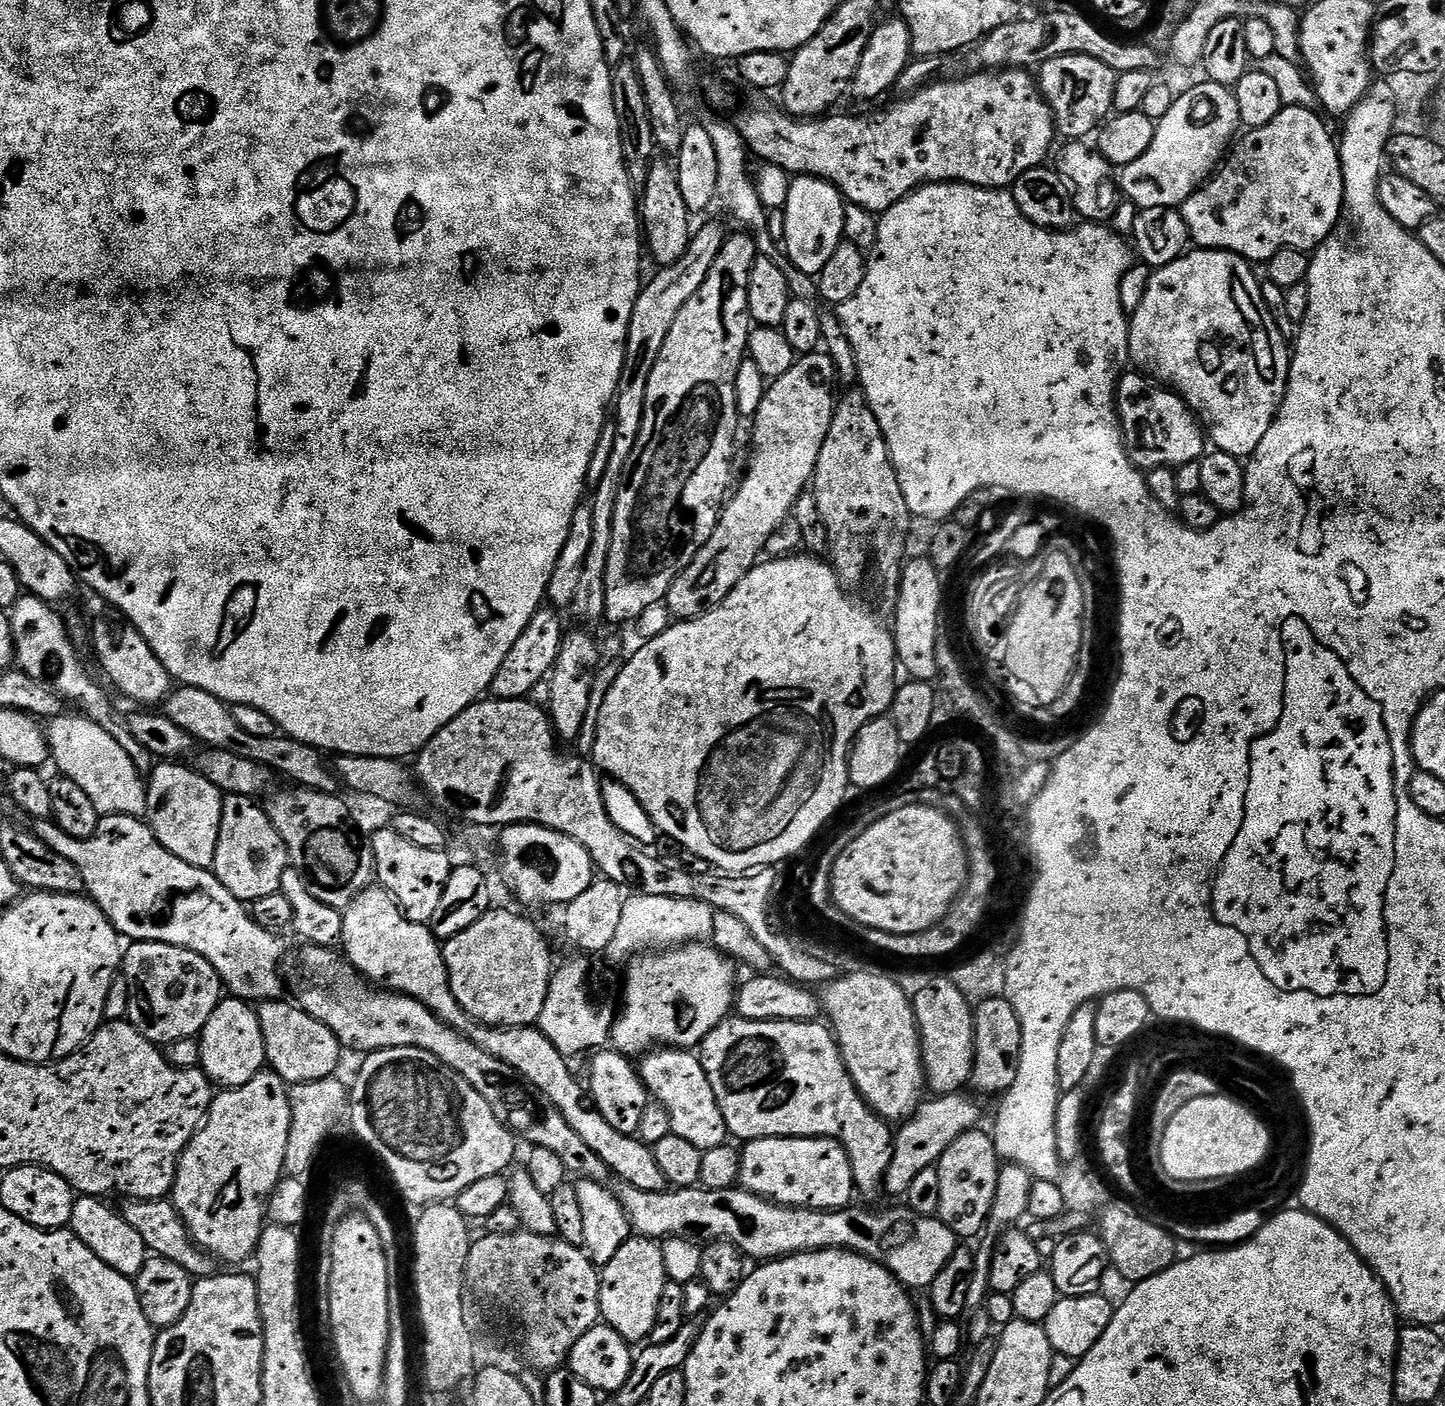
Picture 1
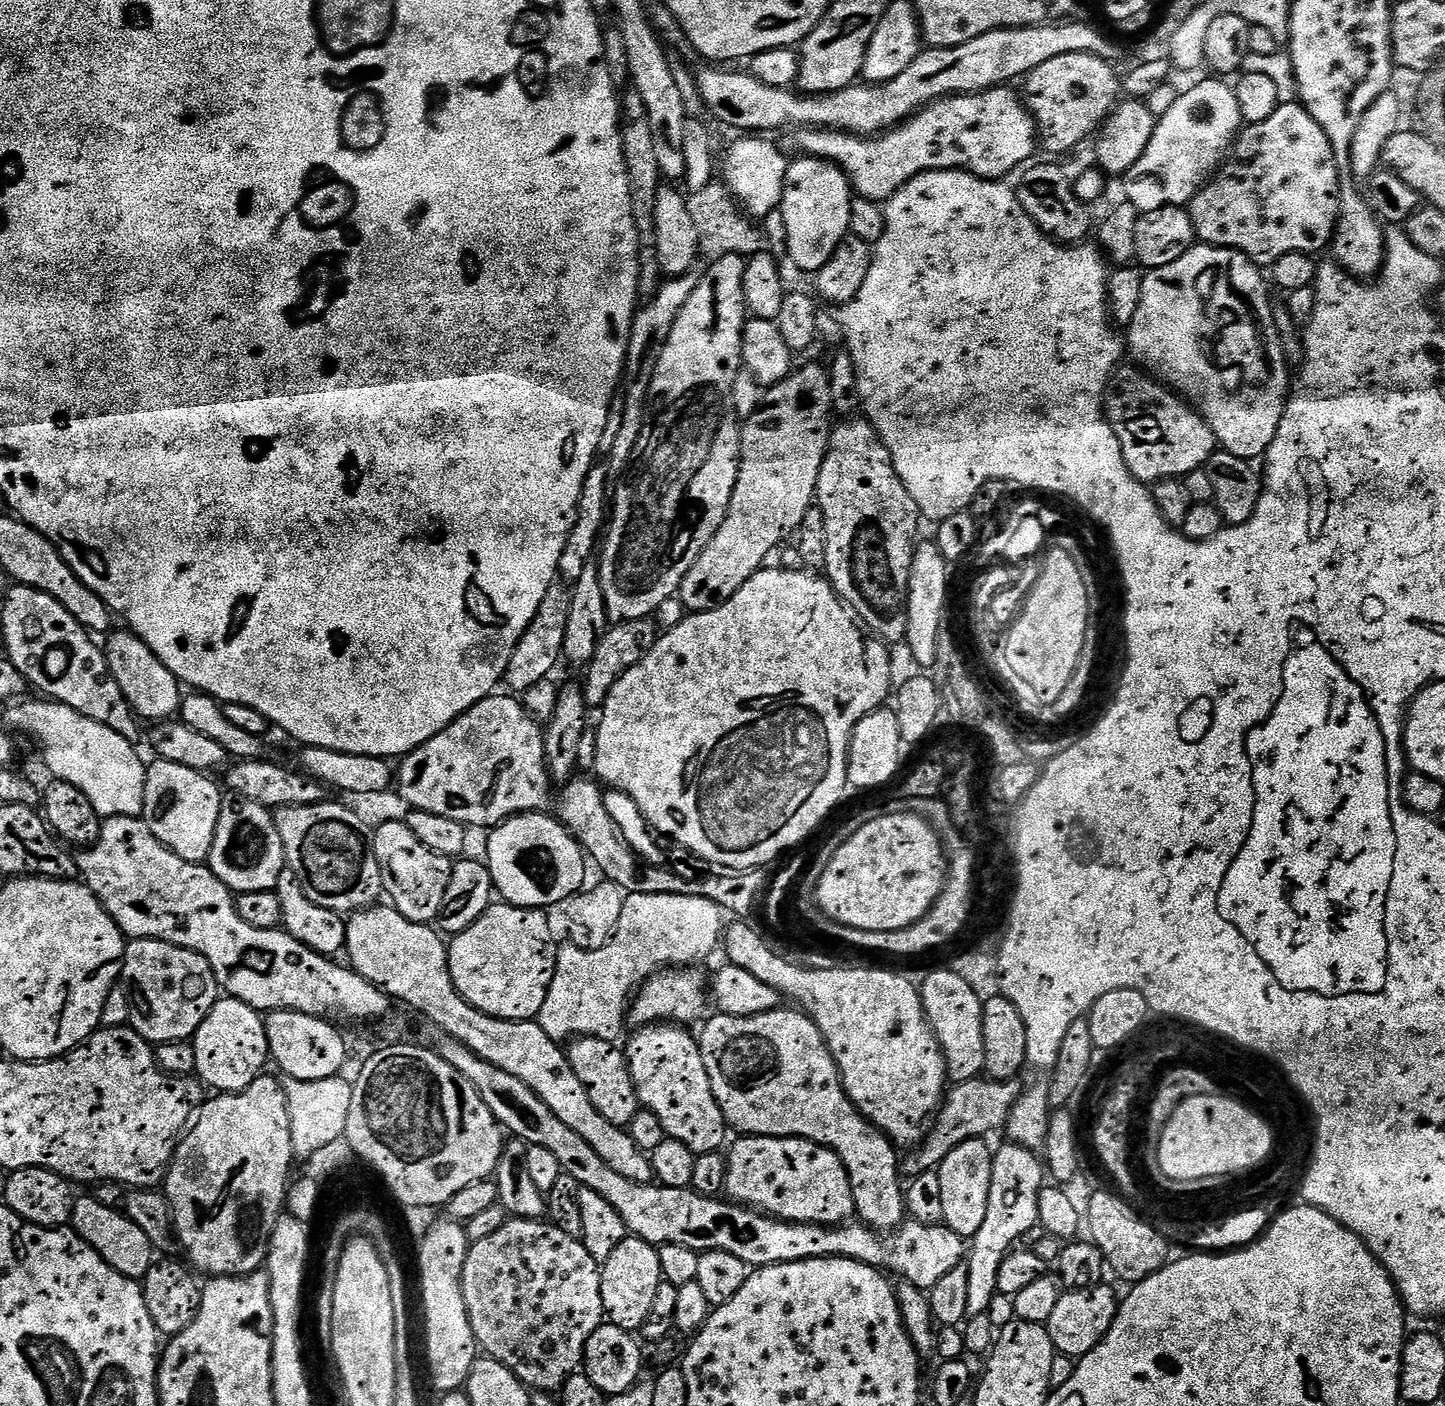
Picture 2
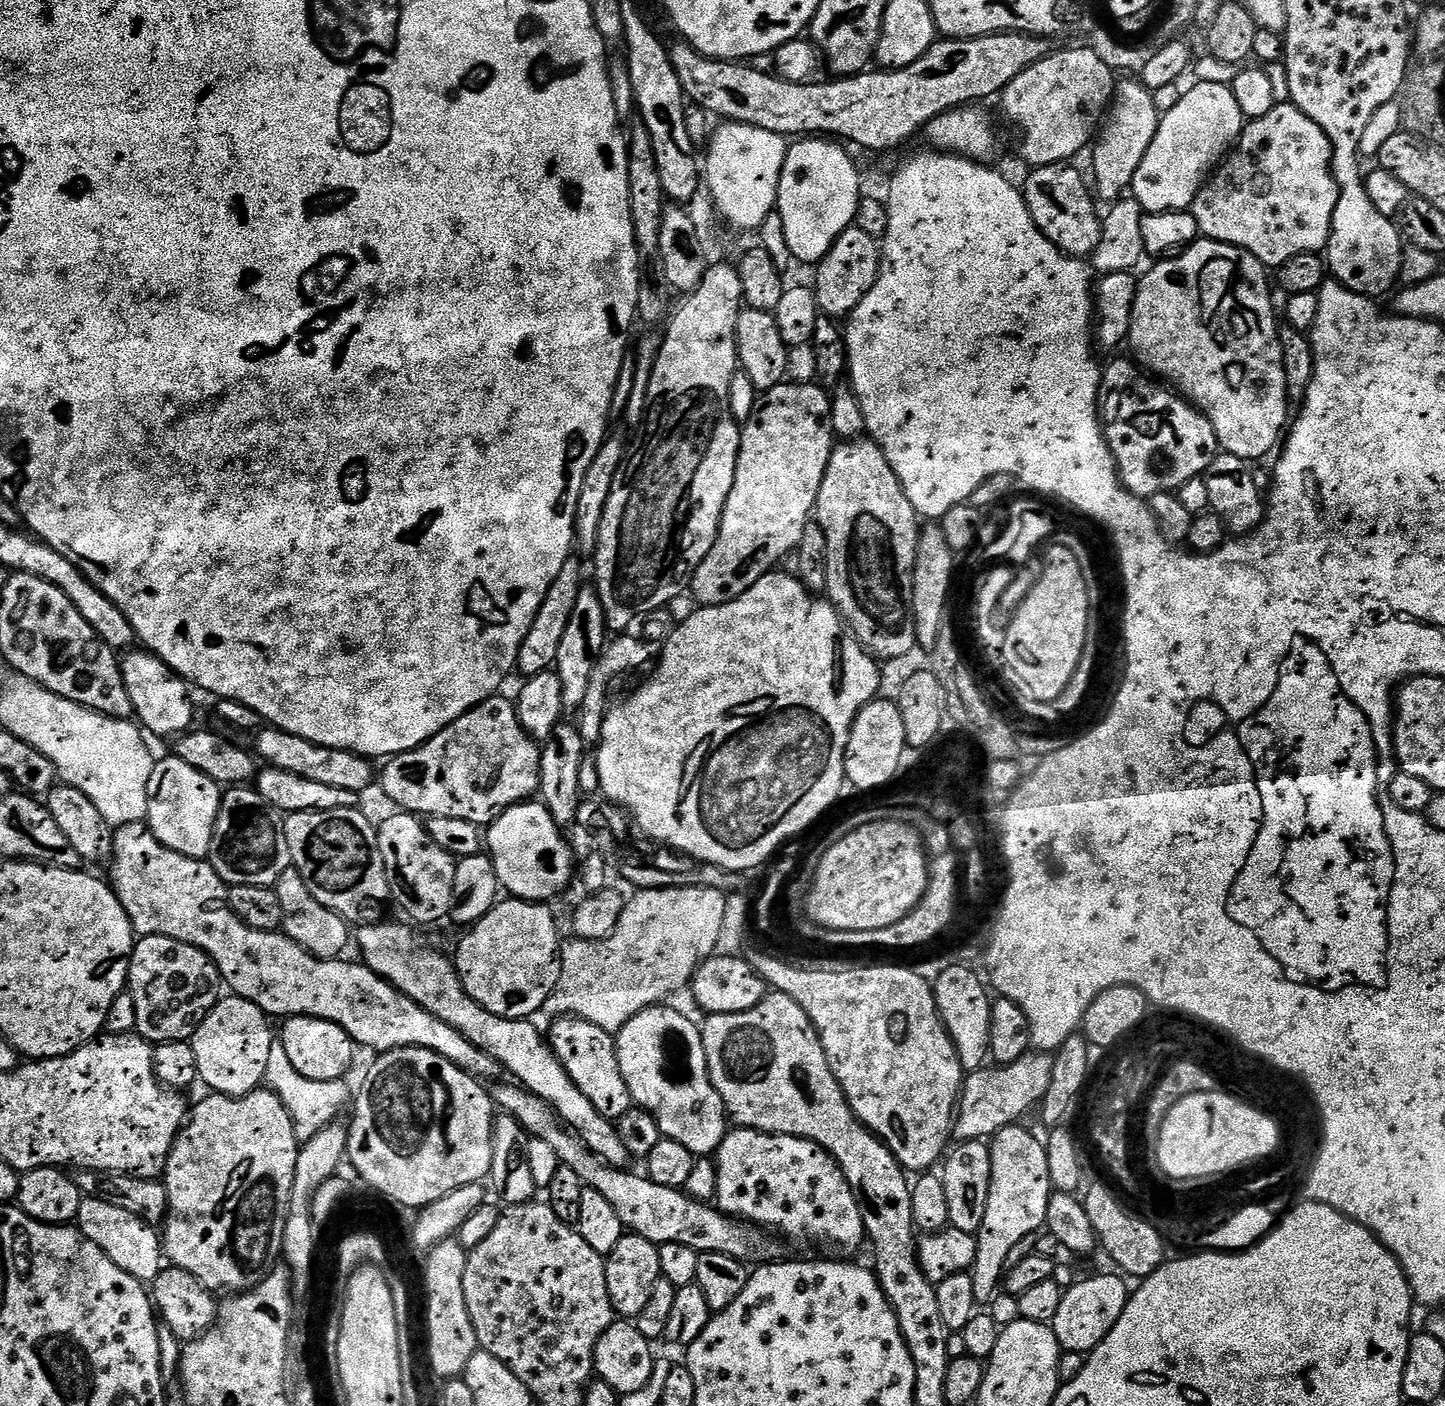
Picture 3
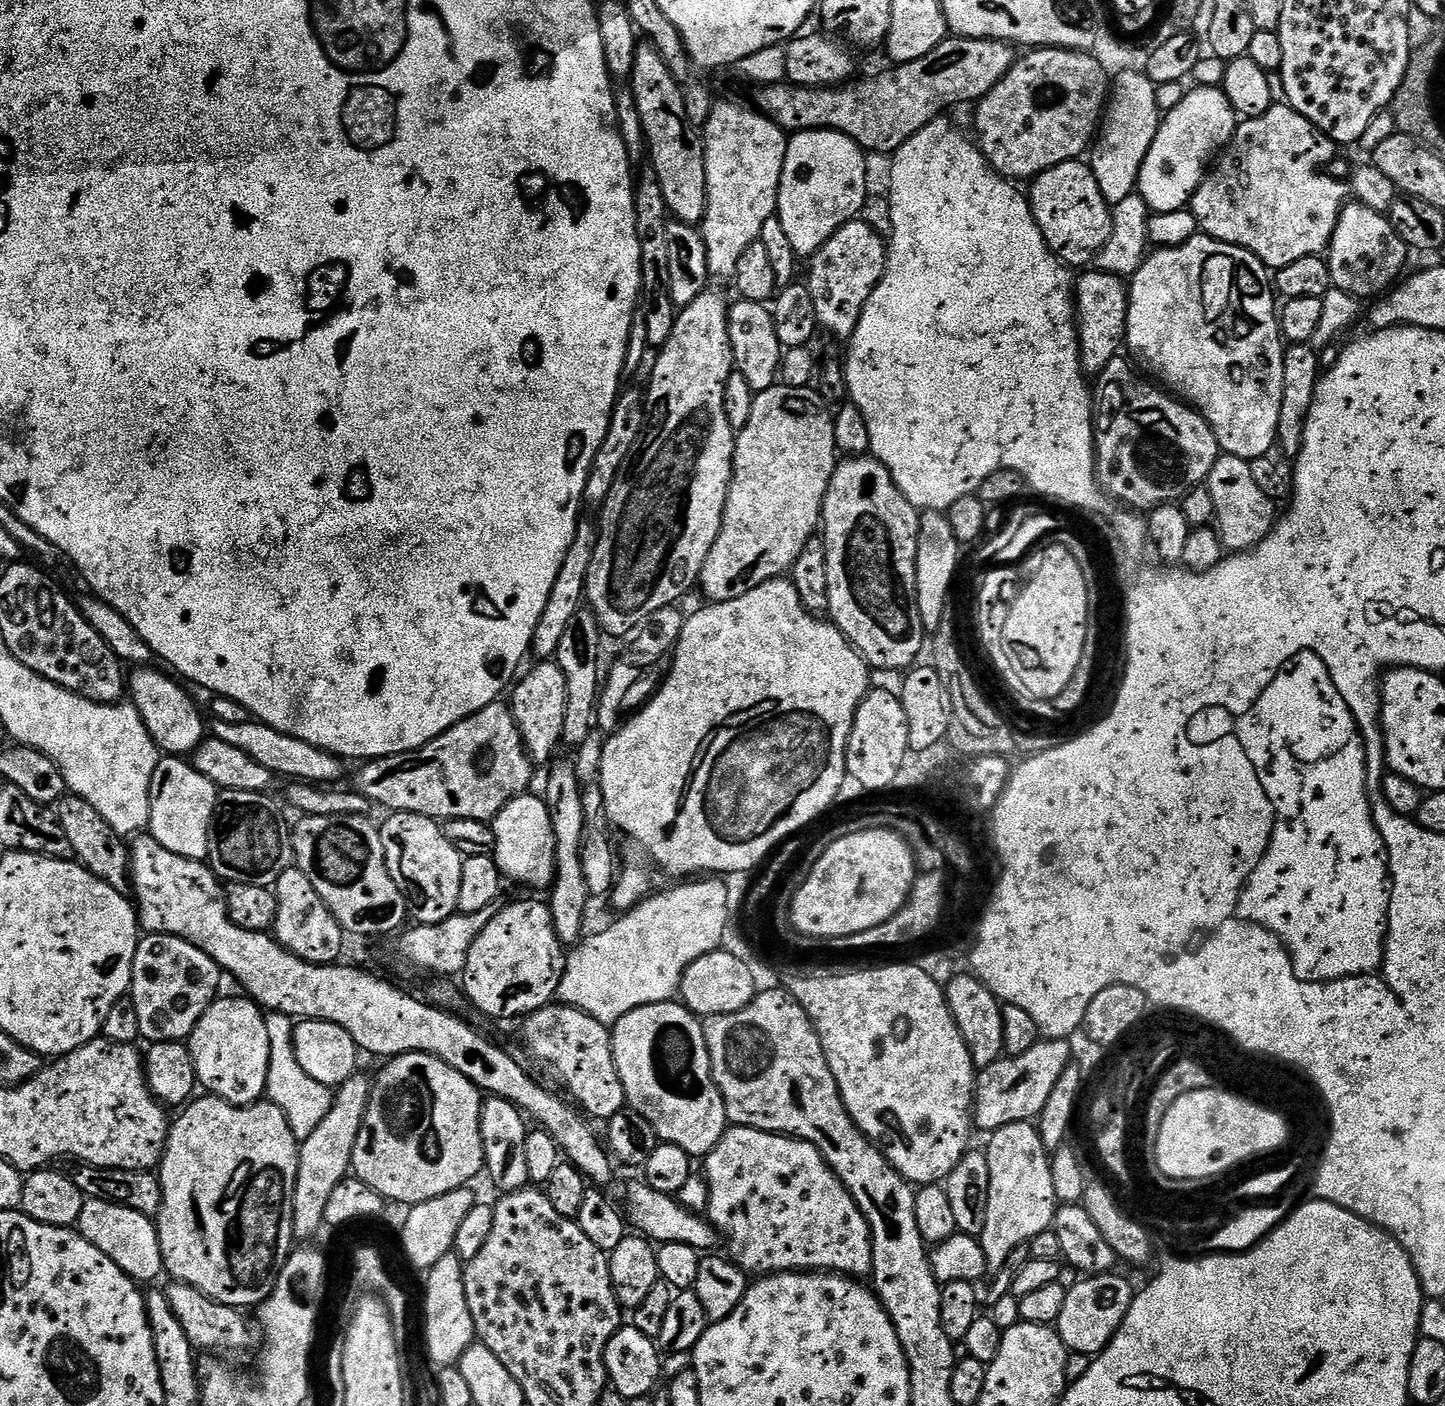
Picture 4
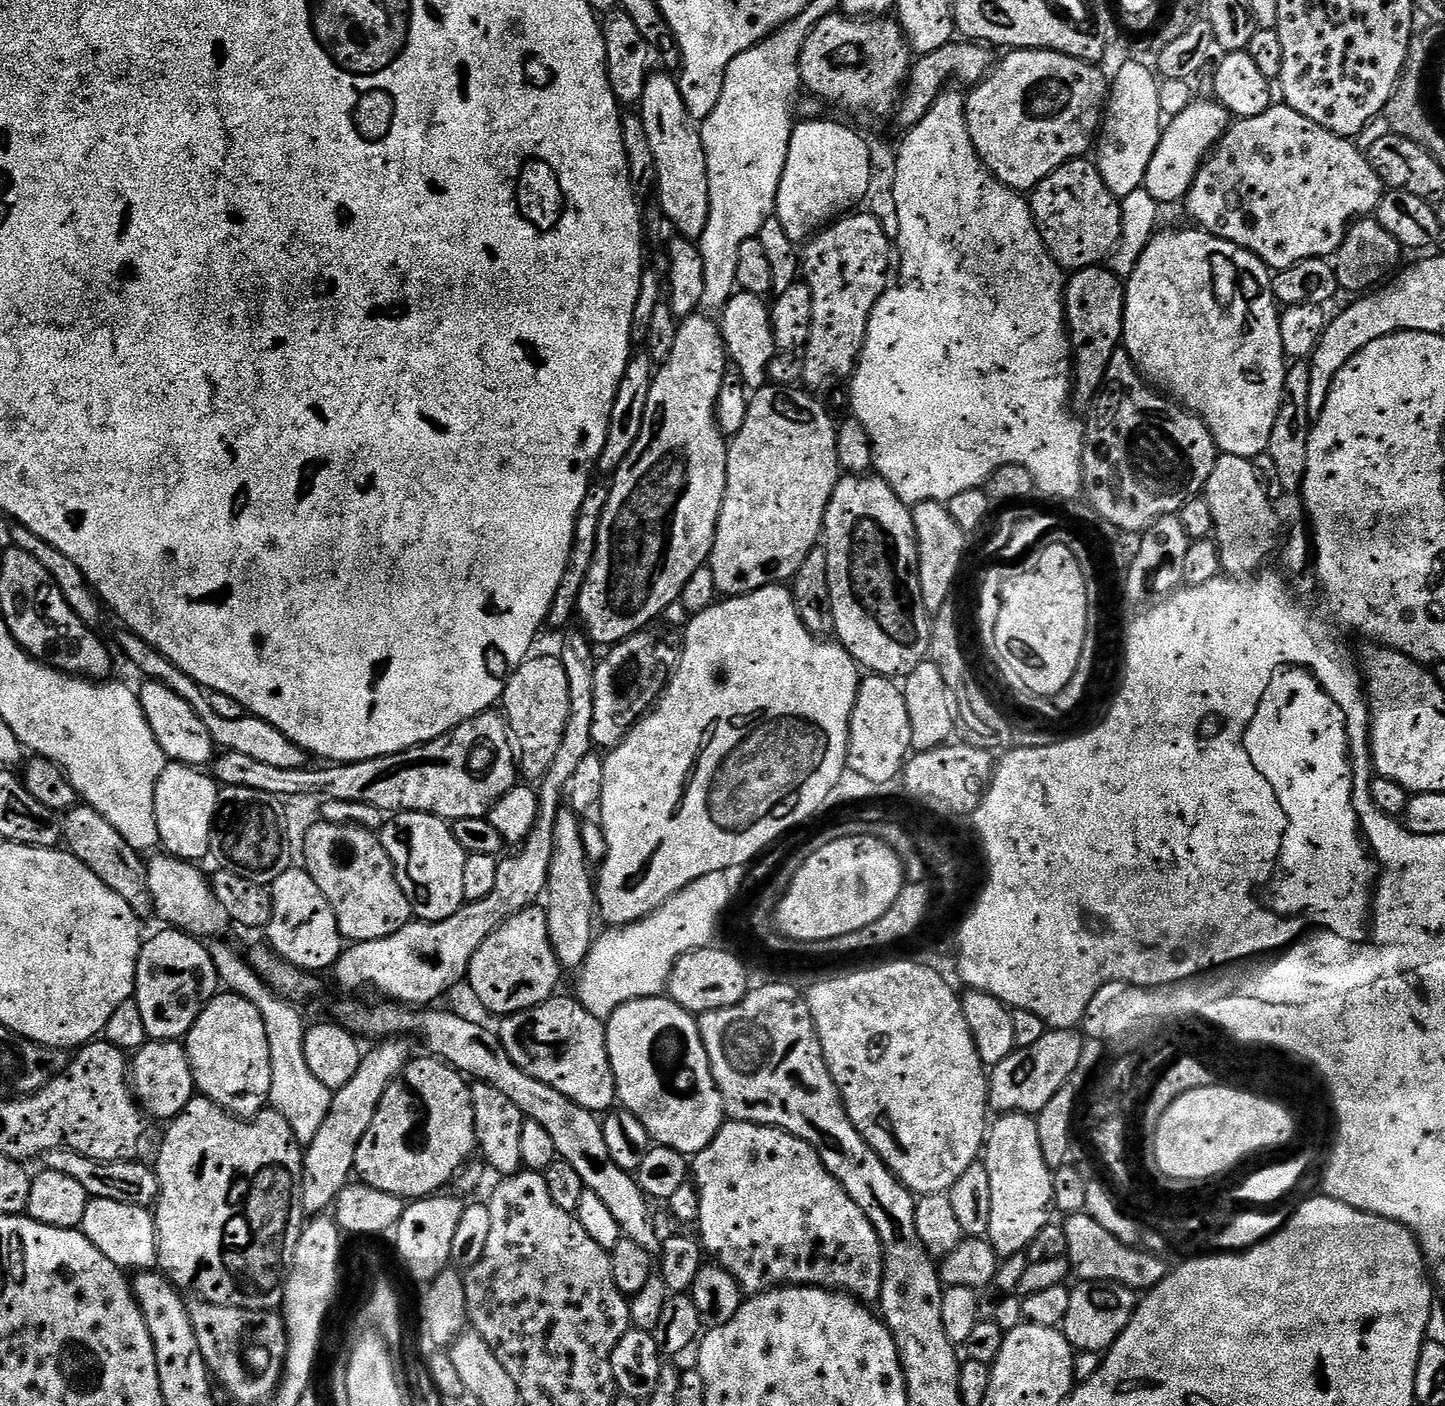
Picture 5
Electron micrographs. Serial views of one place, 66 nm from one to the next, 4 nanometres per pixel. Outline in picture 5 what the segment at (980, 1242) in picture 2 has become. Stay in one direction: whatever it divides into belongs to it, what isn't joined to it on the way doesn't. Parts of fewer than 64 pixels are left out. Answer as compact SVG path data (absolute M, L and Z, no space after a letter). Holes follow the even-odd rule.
M1022 1112L1000 1114L991 1121L986 1133L982 1149L982 1163L986 1166L986 1174L990 1174L990 1230L987 1241L996 1251L997 1257L1005 1258L1019 1252L1027 1253L1030 1241L1038 1235L1042 1226L1050 1223L1054 1205L1052 1202L1053 1169L1046 1166L1046 1158L1042 1158L1042 1142L1038 1142L1038 1126L1031 1115Z

